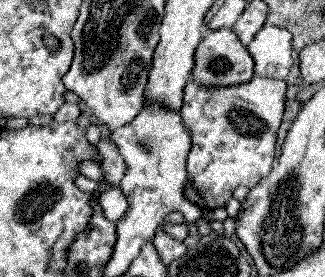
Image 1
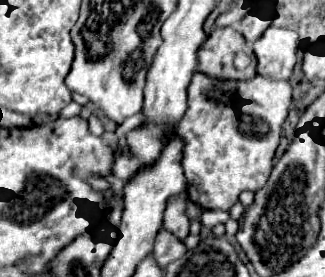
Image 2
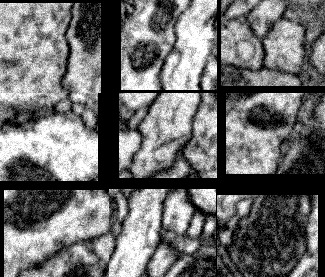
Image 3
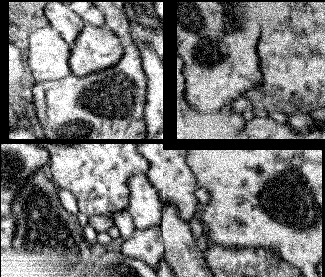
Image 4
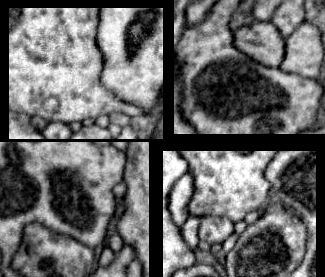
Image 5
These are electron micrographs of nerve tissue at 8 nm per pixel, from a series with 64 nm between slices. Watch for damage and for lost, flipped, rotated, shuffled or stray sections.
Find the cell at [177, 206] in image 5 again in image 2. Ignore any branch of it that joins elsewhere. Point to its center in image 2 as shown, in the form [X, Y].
[177, 221]

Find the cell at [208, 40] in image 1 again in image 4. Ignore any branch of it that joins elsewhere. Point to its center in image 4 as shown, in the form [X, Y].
[97, 50]

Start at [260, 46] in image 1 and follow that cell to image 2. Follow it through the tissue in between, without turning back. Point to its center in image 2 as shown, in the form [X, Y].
[276, 49]

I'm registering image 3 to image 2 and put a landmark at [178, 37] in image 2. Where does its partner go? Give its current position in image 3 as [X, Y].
[190, 34]

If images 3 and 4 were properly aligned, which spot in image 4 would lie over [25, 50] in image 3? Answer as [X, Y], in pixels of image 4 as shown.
[305, 49]

